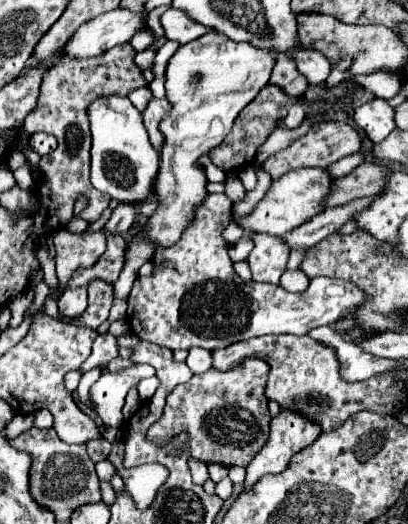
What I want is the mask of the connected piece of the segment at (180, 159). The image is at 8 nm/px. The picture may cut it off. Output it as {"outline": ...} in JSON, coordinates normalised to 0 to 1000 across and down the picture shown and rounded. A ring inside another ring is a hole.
{"outline":[[[529,59],[505,63],[500,71],[446,86],[412,116],[407,189],[417,193],[422,208],[392,231],[402,277],[392,288],[392,323],[387,323],[387,334],[377,342],[377,372],[387,380],[387,399],[377,403],[373,414],[363,414],[358,429],[343,441],[343,448],[368,456],[368,464],[377,471],[407,475],[407,471],[426,468],[441,456],[441,448],[471,429],[480,399],[495,391],[495,384],[510,372],[510,365],[505,365],[510,338],[505,338],[500,315],[490,311],[490,300],[510,296],[525,281],[534,281],[549,269],[549,261],[564,254],[569,235],[583,223],[583,216],[657,158],[667,128],[672,128],[672,105],[657,101],[657,94],[627,94],[608,82],[578,82],[578,78],[569,78],[554,67],[529,63]]]}

